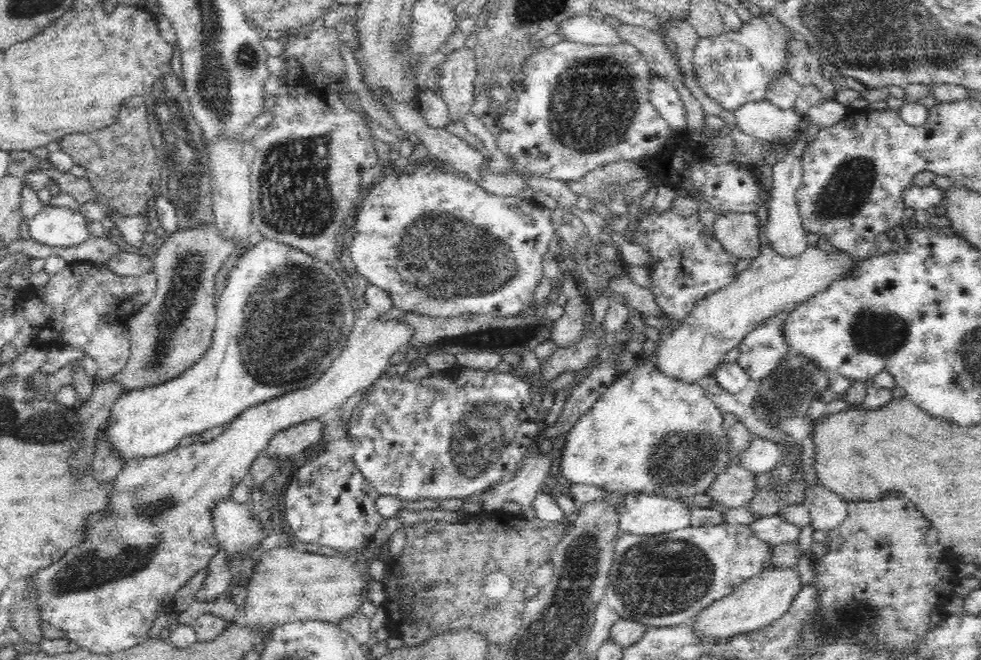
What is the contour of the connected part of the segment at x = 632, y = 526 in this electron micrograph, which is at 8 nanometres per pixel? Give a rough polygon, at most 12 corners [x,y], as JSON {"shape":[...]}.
{"shape":[[626,493],[620,534],[666,534],[692,526],[691,505]]}

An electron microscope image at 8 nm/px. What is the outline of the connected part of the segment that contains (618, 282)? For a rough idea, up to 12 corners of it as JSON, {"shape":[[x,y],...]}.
{"shape":[[628,275],[609,280],[615,298],[638,312],[666,319],[652,290]]}

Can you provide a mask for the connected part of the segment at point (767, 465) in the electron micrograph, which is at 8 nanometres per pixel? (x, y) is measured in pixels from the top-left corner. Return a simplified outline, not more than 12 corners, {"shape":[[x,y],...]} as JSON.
{"shape":[[758,437],[739,454],[740,466],[770,473],[785,462],[783,448]]}

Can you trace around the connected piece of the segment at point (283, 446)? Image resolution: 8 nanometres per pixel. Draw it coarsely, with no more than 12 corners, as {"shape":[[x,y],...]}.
{"shape":[[320,418],[276,434],[265,451],[293,457],[324,440]]}

